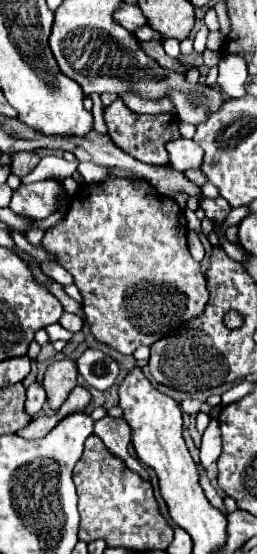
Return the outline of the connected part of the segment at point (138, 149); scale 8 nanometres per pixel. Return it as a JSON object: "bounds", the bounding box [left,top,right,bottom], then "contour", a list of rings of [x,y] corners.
{"bounds":[105,98,179,164],"contour":[[[117,98],[111,106],[105,108],[105,124],[109,128],[111,140],[129,156],[147,162],[147,164],[169,164],[167,142],[179,140],[179,118],[175,114],[135,114],[125,106],[121,98]]]}

